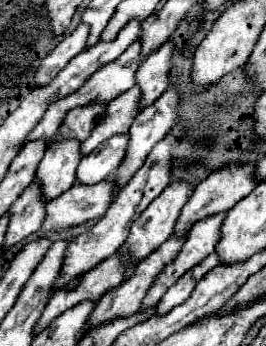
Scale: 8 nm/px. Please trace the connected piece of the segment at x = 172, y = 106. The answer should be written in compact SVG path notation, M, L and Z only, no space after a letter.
M168 89L158 99L158 103L146 107L134 119L128 131L130 143L126 147L126 155L114 175L114 179L118 179L118 189L122 189L134 177L138 167L142 167L142 163L146 161L150 149L158 141L162 141L168 135L168 131L174 127L176 111L178 111L178 91Z

